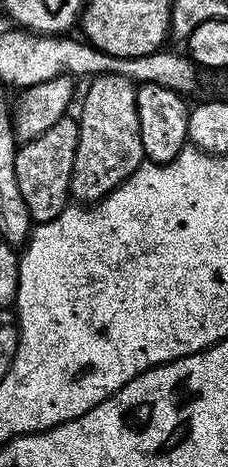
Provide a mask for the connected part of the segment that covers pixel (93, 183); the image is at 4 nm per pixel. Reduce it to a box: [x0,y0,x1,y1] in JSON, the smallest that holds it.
[71,73,146,203]

